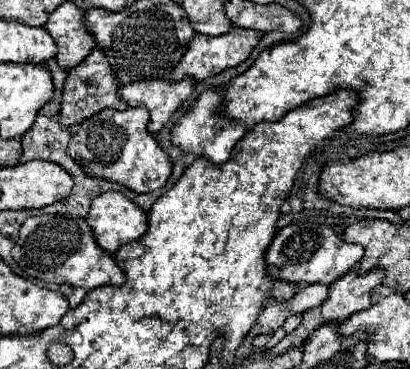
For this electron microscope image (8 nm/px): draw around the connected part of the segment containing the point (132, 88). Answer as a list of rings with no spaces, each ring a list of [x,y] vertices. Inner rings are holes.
[[[155,79],[121,85],[117,93],[129,107],[145,107],[149,111],[149,133],[157,133],[177,111],[177,107],[191,97],[193,89],[193,79],[183,79],[179,83]]]

